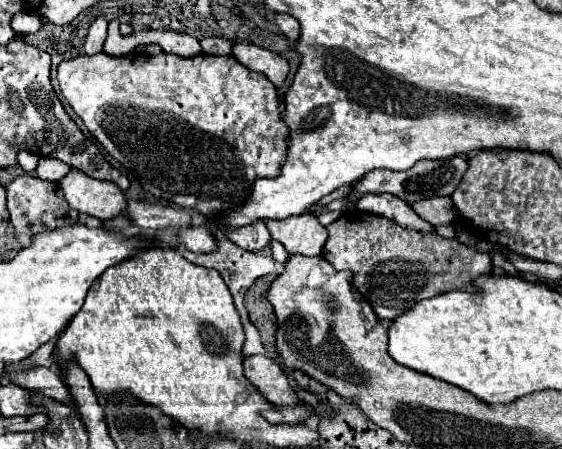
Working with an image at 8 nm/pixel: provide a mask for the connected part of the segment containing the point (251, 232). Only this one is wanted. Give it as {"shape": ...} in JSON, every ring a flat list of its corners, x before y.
{"shape":[[254,223,248,227,240,227,240,231,226,231,226,237,236,243,242,249,248,251,260,251,266,245,270,245,270,233,264,227,264,223]]}

